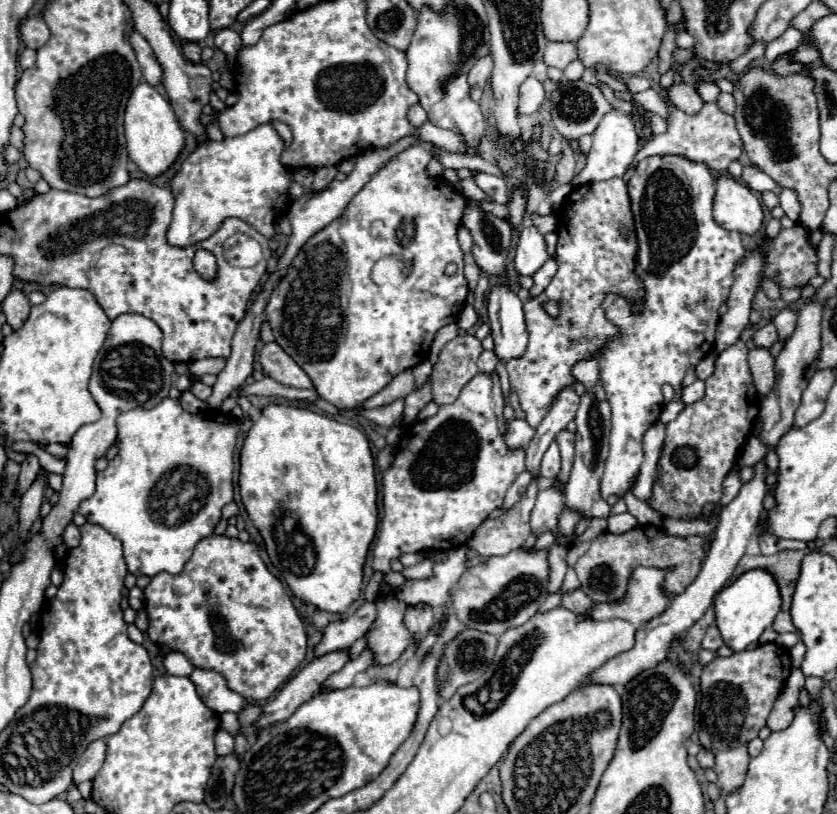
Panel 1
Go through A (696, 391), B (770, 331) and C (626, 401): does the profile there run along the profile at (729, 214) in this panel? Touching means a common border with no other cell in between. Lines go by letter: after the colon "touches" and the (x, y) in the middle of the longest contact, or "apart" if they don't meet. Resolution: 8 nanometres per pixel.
A: apart
B: apart
C: touches (713, 215)

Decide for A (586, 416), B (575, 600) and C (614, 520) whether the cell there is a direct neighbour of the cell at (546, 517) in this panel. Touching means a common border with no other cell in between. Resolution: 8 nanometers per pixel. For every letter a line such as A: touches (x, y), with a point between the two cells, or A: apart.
A: touches (564, 497)
B: apart
C: apart

